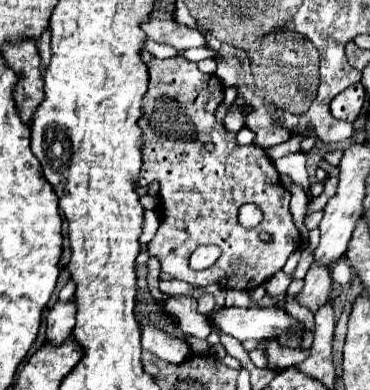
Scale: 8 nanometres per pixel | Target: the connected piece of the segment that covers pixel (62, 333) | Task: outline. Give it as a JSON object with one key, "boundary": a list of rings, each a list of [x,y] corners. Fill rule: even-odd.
{"boundary":[[[73,300],[57,302],[51,308],[51,312],[47,314],[47,328],[45,328],[49,342],[61,344],[73,332],[75,312],[77,312],[77,304],[73,304]]]}

